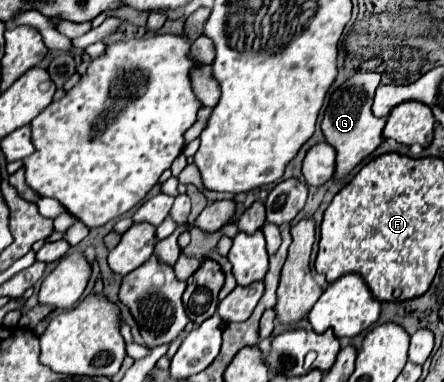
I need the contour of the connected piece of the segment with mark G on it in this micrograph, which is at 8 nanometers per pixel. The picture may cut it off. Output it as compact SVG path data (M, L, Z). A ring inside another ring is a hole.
M360 72L348 78L330 98L330 104L322 120L322 132L326 142L336 150L336 172L332 176L332 182L344 180L354 170L354 166L360 164L366 156L370 156L382 142L382 128L386 120L376 118L370 110L378 86L380 86L378 72Z

